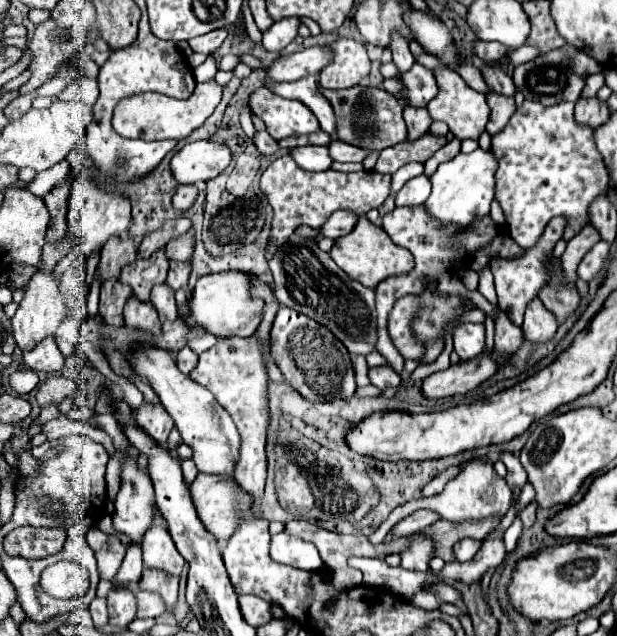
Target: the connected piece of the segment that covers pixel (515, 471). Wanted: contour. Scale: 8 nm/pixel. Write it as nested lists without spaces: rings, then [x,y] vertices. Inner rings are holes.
[[[502,452],[500,454],[500,460],[506,464],[508,468],[508,474],[506,474],[506,484],[512,488],[512,490],[522,490],[524,484],[526,484],[526,470],[522,470],[522,464],[520,460],[510,454],[510,452]]]

